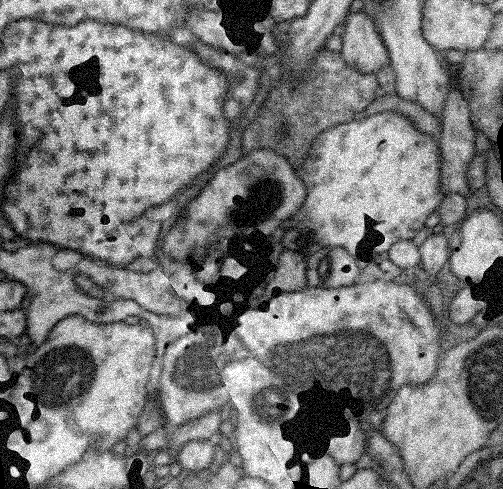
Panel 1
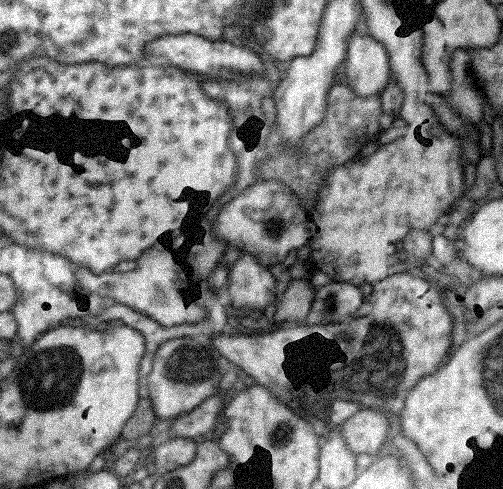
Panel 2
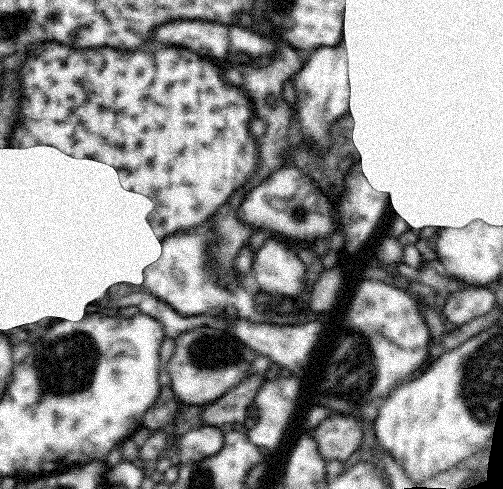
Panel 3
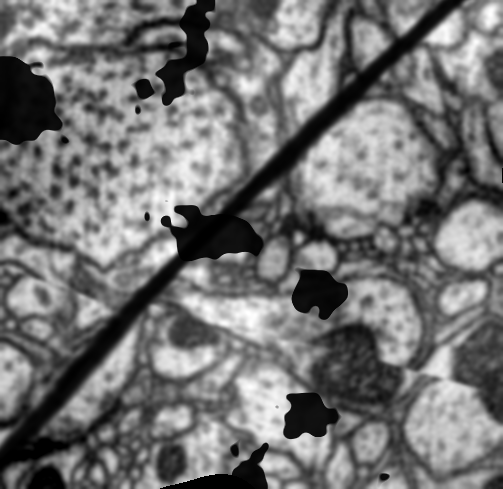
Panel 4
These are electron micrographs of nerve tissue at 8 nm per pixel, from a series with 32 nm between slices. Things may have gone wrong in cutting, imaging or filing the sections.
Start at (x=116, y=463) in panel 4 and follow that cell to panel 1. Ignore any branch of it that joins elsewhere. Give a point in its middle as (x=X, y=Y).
(x=101, y=479)

